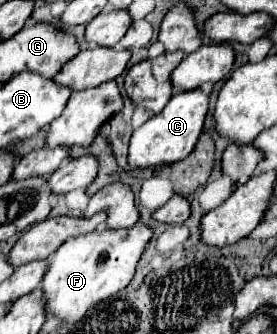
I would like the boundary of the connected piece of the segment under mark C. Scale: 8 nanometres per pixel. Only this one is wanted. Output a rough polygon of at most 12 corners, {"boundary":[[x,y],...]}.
{"boundary":[[172,95],[132,133],[128,165],[186,159],[200,137],[208,95]]}

